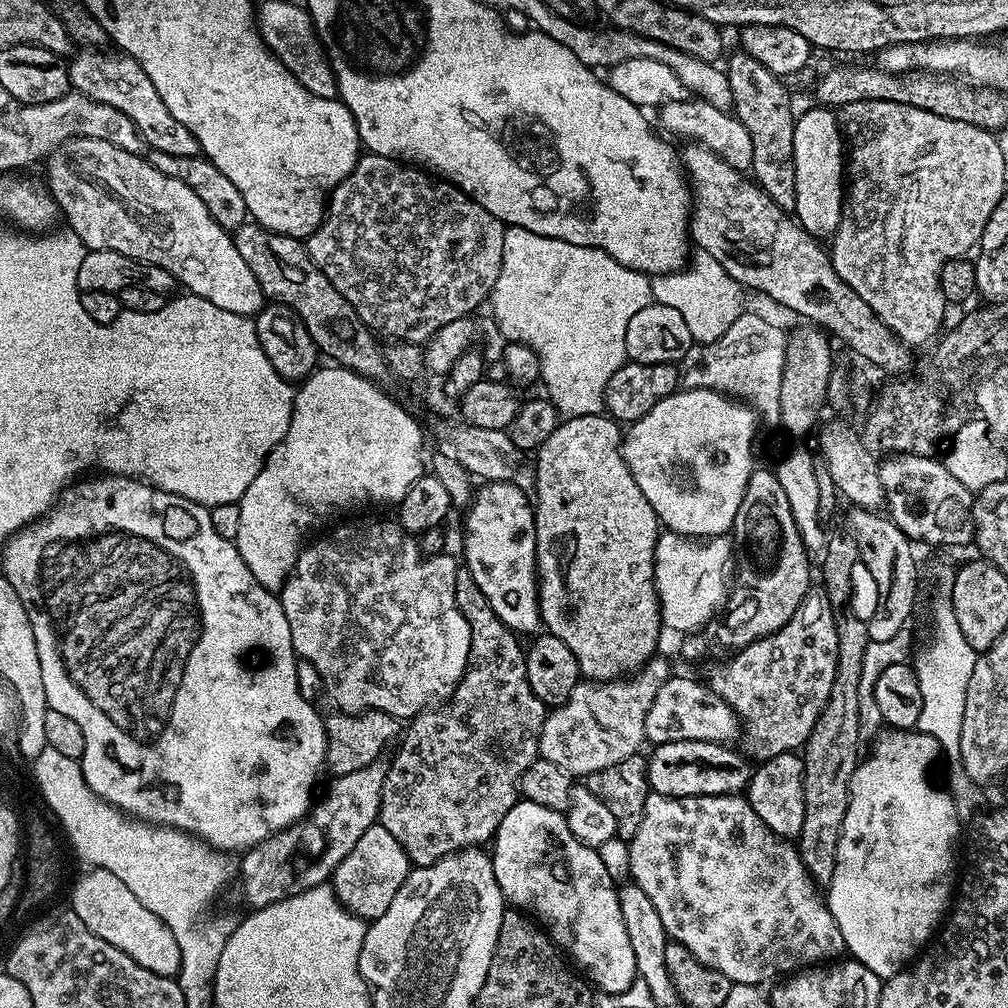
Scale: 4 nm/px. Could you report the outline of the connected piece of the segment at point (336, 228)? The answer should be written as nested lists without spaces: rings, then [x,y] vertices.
[[[371,154],[361,155],[360,161],[350,170],[348,177],[341,181],[338,187],[332,189],[327,201],[324,219],[319,226],[306,237],[306,247],[313,264],[329,279],[334,289],[346,300],[357,312],[358,318],[373,333],[379,334],[392,342],[405,344],[423,345],[446,322],[454,322],[463,316],[471,317],[472,311],[480,303],[487,301],[492,295],[494,282],[498,280],[498,274],[502,270],[502,250],[504,249],[505,225],[490,210],[478,206],[464,191],[456,185],[441,180],[415,166],[409,166],[398,160],[391,160],[385,156]]]

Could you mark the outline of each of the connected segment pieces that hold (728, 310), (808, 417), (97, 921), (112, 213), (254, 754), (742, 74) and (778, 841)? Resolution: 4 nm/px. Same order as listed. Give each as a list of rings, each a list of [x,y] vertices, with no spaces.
[[[697,251],[683,270],[679,272],[661,272],[653,275],[651,281],[653,301],[662,306],[674,306],[674,310],[678,310],[678,314],[682,314],[682,318],[686,318],[686,327],[690,329],[692,339],[697,345],[714,342],[716,338],[720,338],[733,325],[734,320],[740,316],[742,309],[745,307],[743,305],[743,294],[745,295],[745,293],[742,291],[739,282],[734,278],[730,278],[730,274],[726,274],[726,270],[722,270],[722,266],[715,258],[702,251]]]
[[[819,327],[796,328],[787,333],[785,370],[781,386],[781,420],[779,427],[792,436],[804,436],[816,422],[820,407],[828,400],[828,379],[834,367],[829,337]]]
[[[101,868],[88,870],[72,888],[70,908],[86,922],[89,930],[98,934],[98,938],[110,942],[110,946],[118,946],[122,954],[130,954],[138,966],[146,966],[146,970],[154,970],[154,974],[178,976],[182,954],[174,934],[170,934],[166,922],[162,922],[158,914],[150,914],[150,910],[130,894],[130,889],[119,878],[114,878],[114,874]]]
[[[98,138],[67,140],[49,153],[47,164],[46,183],[52,198],[63,219],[64,216],[68,219],[67,227],[82,238],[85,248],[110,250],[133,262],[158,266],[169,272],[177,285],[185,284],[191,295],[206,298],[206,302],[214,302],[214,306],[222,306],[222,310],[230,310],[230,314],[255,317],[264,307],[264,292],[245,259],[238,254],[233,233],[210,218],[210,210],[206,210],[202,198],[198,198],[186,182],[178,182],[178,178],[162,174],[162,170],[155,168],[143,155],[127,152]]]
[[[101,475],[100,480],[92,480],[89,484],[85,482],[76,482],[65,491],[64,495],[56,501],[51,512],[47,516],[30,524],[26,528],[14,533],[10,539],[2,545],[4,552],[4,568],[2,575],[14,586],[18,598],[28,608],[28,617],[30,626],[34,630],[34,642],[38,646],[38,666],[42,666],[42,686],[46,690],[46,702],[49,708],[58,710],[58,714],[66,714],[66,718],[74,718],[78,726],[82,726],[82,738],[86,738],[86,750],[81,754],[79,762],[82,774],[86,778],[86,786],[98,798],[102,798],[107,804],[113,804],[121,812],[138,820],[150,824],[158,824],[165,828],[176,828],[180,832],[189,832],[197,840],[202,840],[212,848],[219,848],[221,852],[229,854],[243,854],[248,849],[255,847],[256,844],[263,843],[274,834],[278,834],[283,828],[289,828],[292,824],[299,824],[305,816],[309,815],[310,809],[314,803],[312,796],[312,787],[316,784],[316,779],[326,768],[326,730],[324,729],[325,717],[316,713],[317,705],[311,700],[302,698],[298,690],[298,674],[296,666],[298,657],[296,651],[292,648],[292,639],[290,638],[290,622],[286,622],[286,614],[280,605],[279,595],[273,594],[267,588],[261,586],[258,578],[250,574],[250,566],[242,562],[242,554],[238,554],[233,541],[222,538],[214,530],[212,513],[209,509],[202,507],[201,504],[190,502],[178,494],[164,492],[161,488],[153,488],[151,484],[145,484],[138,480],[133,480],[131,476],[110,476]]]
[[[743,50],[732,55],[726,71],[732,95],[731,111],[746,126],[750,143],[754,146],[751,175],[760,189],[779,208],[792,214],[796,211],[796,187],[794,186],[794,130],[797,117],[792,116],[792,100],[781,77],[766,70],[757,59]]]
[[[649,791],[646,798],[646,810],[642,810],[642,823],[638,826],[638,834],[628,841],[630,850],[630,866],[628,871],[631,879],[642,890],[646,890],[650,902],[654,902],[654,910],[658,910],[658,918],[662,918],[662,926],[666,926],[666,934],[669,941],[686,946],[694,958],[730,978],[733,984],[759,984],[767,985],[767,980],[775,978],[779,972],[792,974],[797,970],[809,966],[819,966],[825,962],[832,962],[845,951],[842,930],[838,930],[838,922],[830,914],[825,897],[820,896],[818,885],[806,870],[806,866],[800,857],[799,847],[789,842],[785,837],[776,836],[754,814],[750,802],[743,795],[734,796],[663,796],[654,791]]]

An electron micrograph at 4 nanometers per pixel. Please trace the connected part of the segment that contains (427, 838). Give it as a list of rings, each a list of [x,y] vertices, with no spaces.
[[[463,566],[456,569],[456,601],[458,602],[458,610],[462,610],[462,614],[470,626],[470,634],[472,635],[468,669],[464,671],[464,677],[461,678],[460,684],[452,691],[451,696],[448,697],[443,706],[429,707],[427,710],[419,712],[417,716],[411,717],[410,723],[399,741],[399,744],[401,743],[400,749],[397,750],[396,757],[390,760],[388,764],[388,773],[382,786],[382,802],[380,803],[378,822],[383,828],[390,830],[390,834],[394,834],[398,846],[402,846],[402,850],[406,850],[409,861],[417,868],[430,866],[434,862],[451,855],[452,852],[461,852],[464,848],[487,845],[495,837],[502,818],[506,818],[506,814],[517,802],[522,774],[526,774],[528,767],[539,757],[540,731],[546,715],[546,706],[540,701],[538,694],[534,694],[534,690],[530,690],[530,682],[526,678],[526,662],[524,661],[526,652],[522,644],[520,648],[519,642],[516,641],[519,640],[517,633],[509,630],[498,618],[498,614],[494,614],[490,602],[486,602],[486,594],[482,594],[482,590],[478,590],[478,582],[474,582],[470,570]]]

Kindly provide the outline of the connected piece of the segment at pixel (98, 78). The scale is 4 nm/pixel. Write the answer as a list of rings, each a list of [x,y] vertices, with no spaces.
[[[89,48],[81,49],[80,53],[77,51],[67,65],[69,85],[86,98],[114,106],[114,110],[126,114],[151,151],[182,157],[201,155],[198,138],[194,138],[194,134],[190,134],[190,130],[166,110],[166,102],[162,102],[158,90],[154,90],[154,82],[146,78],[146,70],[142,70],[141,64],[121,52],[110,54],[104,51]]]

